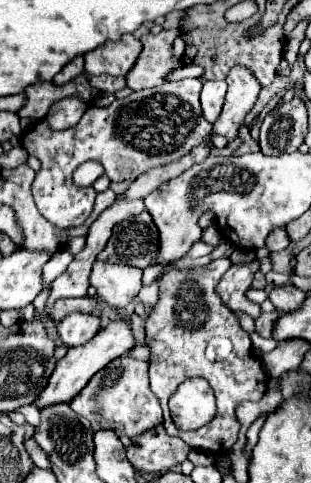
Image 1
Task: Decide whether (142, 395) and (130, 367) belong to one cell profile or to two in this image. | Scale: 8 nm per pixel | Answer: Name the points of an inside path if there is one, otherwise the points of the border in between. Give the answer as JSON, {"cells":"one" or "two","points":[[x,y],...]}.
{"cells":"one","points":[[132,382]]}

